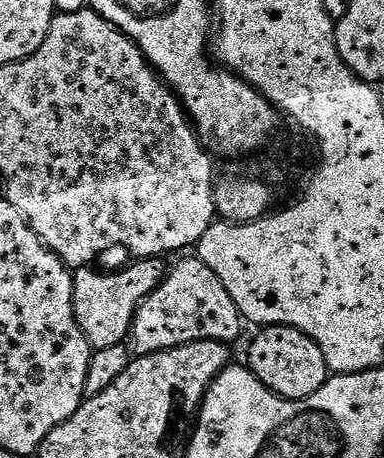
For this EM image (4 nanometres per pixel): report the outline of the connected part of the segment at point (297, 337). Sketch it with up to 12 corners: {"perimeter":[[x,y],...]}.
{"perimeter":[[263,327],[248,366],[283,399],[326,384],[324,353],[291,327]]}

